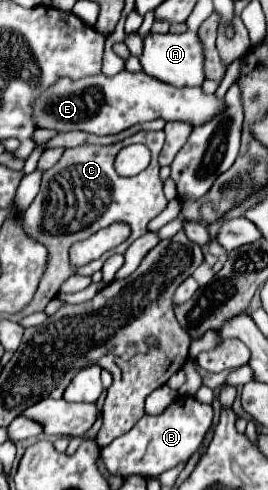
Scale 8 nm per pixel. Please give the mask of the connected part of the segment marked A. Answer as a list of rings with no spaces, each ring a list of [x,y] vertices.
[[[188,28],[184,34],[148,34],[144,38],[144,50],[140,56],[142,70],[166,84],[182,86],[200,86],[204,82],[204,54],[196,34],[198,28]]]

